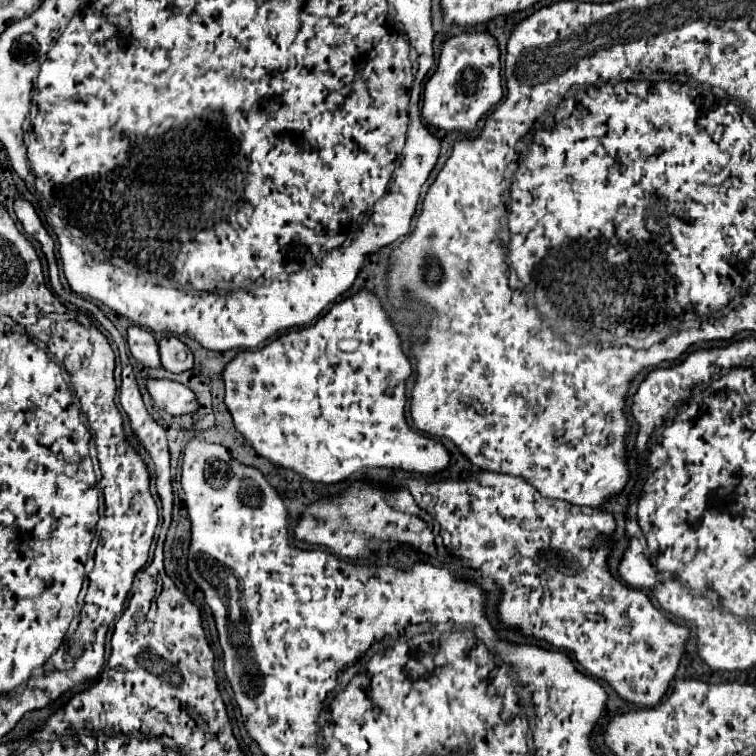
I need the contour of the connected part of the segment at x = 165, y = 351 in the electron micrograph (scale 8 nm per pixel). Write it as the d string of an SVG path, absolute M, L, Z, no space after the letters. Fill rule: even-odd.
M175 336L163 338L159 342L159 352L161 352L161 364L167 372L181 374L193 368L193 354L191 350Z

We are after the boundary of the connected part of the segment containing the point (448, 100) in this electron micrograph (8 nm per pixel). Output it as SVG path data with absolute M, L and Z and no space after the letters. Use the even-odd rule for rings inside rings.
M457 34L443 44L439 66L425 84L421 116L429 126L471 136L483 118L503 98L499 46L491 34Z

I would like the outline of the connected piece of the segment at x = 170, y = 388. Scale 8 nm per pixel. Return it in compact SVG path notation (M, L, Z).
M147 380L147 390L155 402L155 406L173 416L195 414L199 410L197 396L183 384L173 380Z

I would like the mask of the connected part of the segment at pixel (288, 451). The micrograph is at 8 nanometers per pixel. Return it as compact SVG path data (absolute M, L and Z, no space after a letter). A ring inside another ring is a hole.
M361 288L349 300L333 304L325 316L305 330L291 330L263 350L239 352L223 370L225 406L237 432L243 434L259 456L311 482L337 484L373 468L433 476L449 468L451 454L441 442L415 432L405 420L405 384L411 372L411 362L403 352L401 336L391 322L389 310L385 310L375 292ZM341 340L357 340L359 346L353 352L345 352L339 348Z

